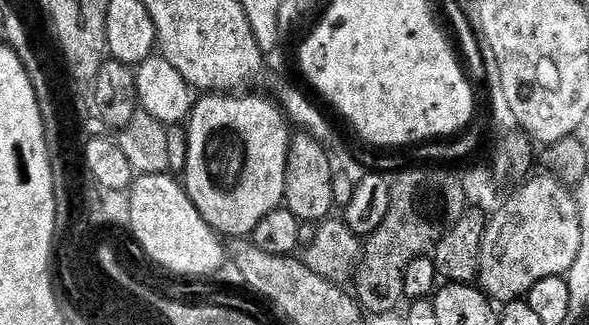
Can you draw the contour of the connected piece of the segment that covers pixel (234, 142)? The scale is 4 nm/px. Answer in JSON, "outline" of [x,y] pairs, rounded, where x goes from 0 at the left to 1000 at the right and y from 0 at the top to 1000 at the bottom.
{"outline":[[[419,280],[411,292],[397,283],[353,283],[329,314],[314,385],[319,415],[316,588],[348,686],[385,735],[413,735],[431,720],[436,686],[443,686],[457,649],[482,628],[484,526],[497,397],[487,354],[462,302],[460,314],[457,302],[438,298],[426,283],[433,280]]]}

